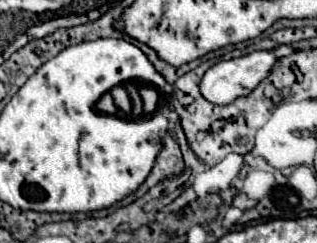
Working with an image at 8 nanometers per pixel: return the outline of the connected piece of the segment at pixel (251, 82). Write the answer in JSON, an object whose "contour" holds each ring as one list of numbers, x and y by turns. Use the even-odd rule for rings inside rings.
{"contour":[[254,51,244,57,220,61,204,73,200,93,210,103,228,105,236,97,248,95,260,83,260,79,268,77,274,65,276,57,272,51]]}

